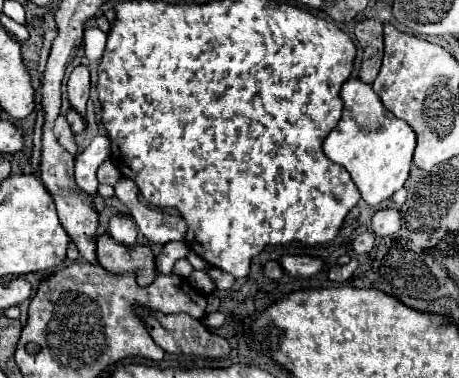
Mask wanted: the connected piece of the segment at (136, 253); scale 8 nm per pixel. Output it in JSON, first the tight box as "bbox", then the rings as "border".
{"bbox":[97,234,157,288],"border":[[[101,234],[97,238],[97,258],[99,264],[113,274],[135,272],[136,282],[141,288],[149,286],[157,276],[155,254],[145,244],[129,248],[115,242],[109,234]]]}

